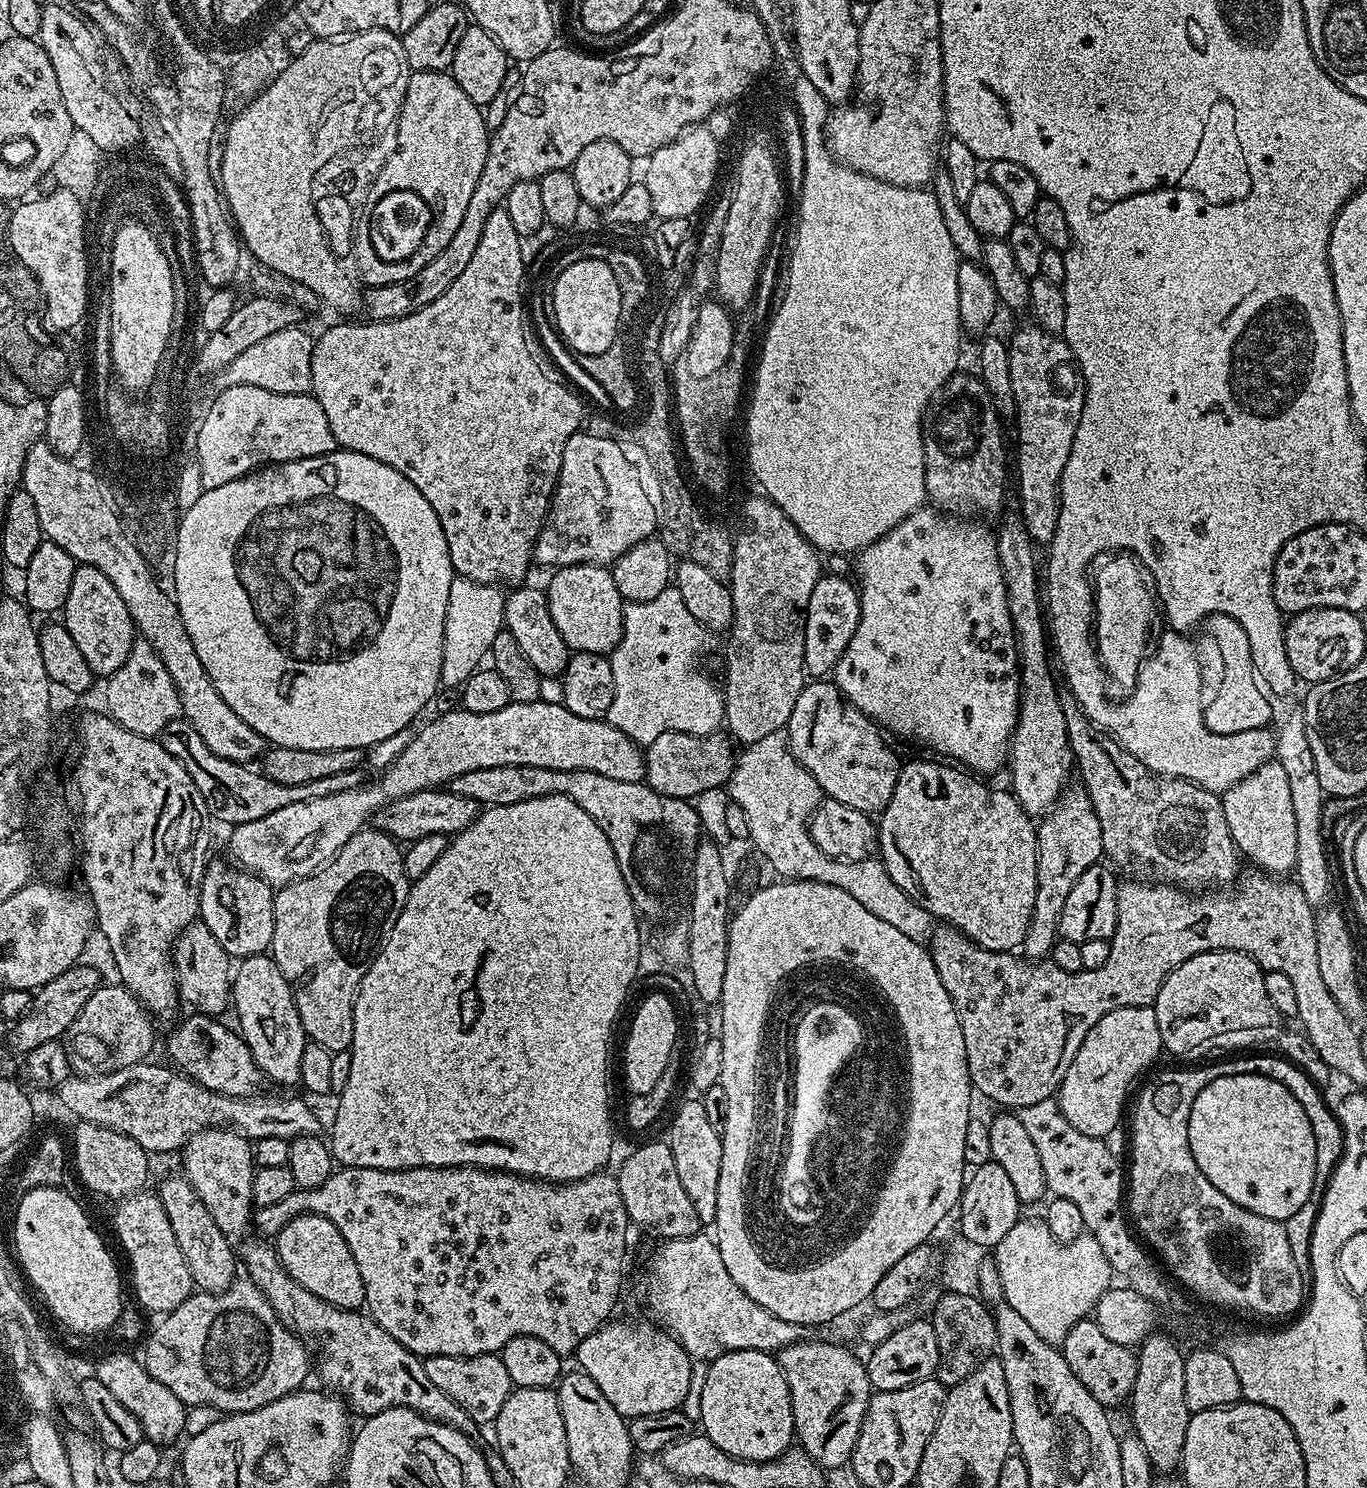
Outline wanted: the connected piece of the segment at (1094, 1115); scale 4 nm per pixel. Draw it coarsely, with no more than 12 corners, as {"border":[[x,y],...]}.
{"border":[[1155,1007],[1110,1010],[1060,1084],[1082,1134],[1120,1128],[1128,1087],[1162,1056]]}

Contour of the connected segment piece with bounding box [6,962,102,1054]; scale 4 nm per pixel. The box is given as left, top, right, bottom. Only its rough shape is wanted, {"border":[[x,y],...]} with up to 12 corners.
{"border":[[84,963],[35,989],[13,1053],[60,1040],[102,984]]}

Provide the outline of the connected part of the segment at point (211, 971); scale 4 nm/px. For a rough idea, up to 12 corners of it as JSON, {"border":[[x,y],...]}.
{"border":[[197,918],[172,949],[180,999],[229,1011],[234,968]]}

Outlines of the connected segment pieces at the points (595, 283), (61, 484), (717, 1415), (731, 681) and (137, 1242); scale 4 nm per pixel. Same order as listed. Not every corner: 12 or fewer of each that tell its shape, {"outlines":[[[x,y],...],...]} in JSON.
{"outlines":[[[607,259],[553,281],[550,316],[573,353],[614,342],[622,298]],[[41,442],[22,488],[45,537],[102,570],[218,758],[265,740],[226,706],[99,478]],[[771,1352],[707,1365],[703,1435],[736,1460],[794,1444],[790,1386]],[[762,494],[728,585],[724,724],[747,746],[804,689],[822,558]],[[155,1191],[112,1216],[135,1303],[167,1314],[194,1285]]]}

